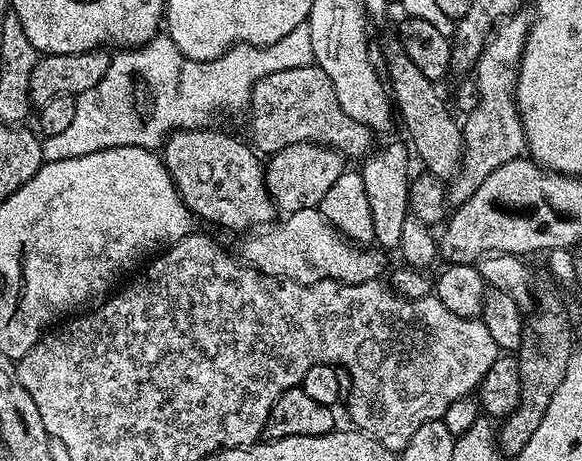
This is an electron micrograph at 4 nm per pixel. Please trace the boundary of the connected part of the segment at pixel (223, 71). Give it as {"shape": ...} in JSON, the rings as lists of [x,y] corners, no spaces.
{"shape":[[[308,22],[299,24],[287,37],[266,47],[252,47],[249,43],[238,43],[217,59],[207,63],[197,63],[189,59],[169,39],[168,34],[158,33],[147,43],[132,49],[118,50],[109,60],[103,81],[93,89],[87,89],[77,96],[75,118],[63,133],[44,136],[41,157],[44,162],[54,163],[71,157],[87,157],[87,153],[99,153],[112,147],[147,147],[157,149],[164,144],[170,134],[178,129],[205,129],[220,111],[244,112],[254,85],[271,73],[296,67],[312,67],[315,60],[311,49],[311,29]]]}

